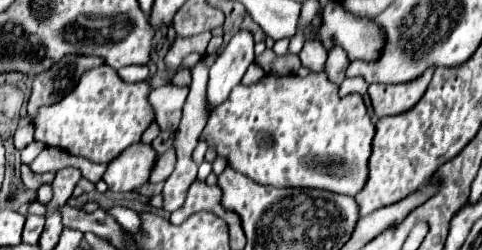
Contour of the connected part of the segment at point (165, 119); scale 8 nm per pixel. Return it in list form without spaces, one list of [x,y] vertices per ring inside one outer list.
[[[172,83],[152,89],[148,99],[156,111],[156,123],[158,123],[160,131],[176,131],[178,129],[186,95],[188,95],[186,87],[176,87]]]

